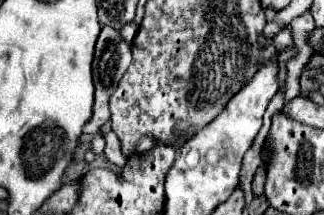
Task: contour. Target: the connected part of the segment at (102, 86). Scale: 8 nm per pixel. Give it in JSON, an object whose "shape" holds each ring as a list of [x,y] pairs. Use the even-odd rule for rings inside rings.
{"shape":[[[104,26],[98,42],[96,54],[92,62],[92,76],[94,76],[94,108],[92,118],[84,126],[86,134],[100,134],[102,126],[110,120],[108,110],[108,96],[116,90],[116,84],[124,76],[132,62],[131,44],[120,40],[118,30]]]}

